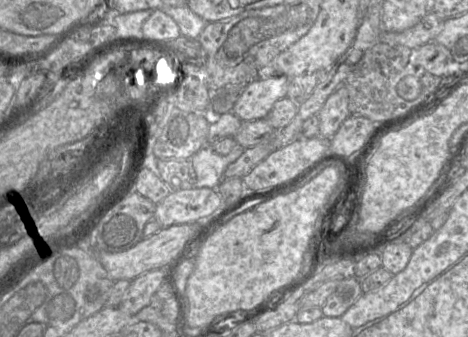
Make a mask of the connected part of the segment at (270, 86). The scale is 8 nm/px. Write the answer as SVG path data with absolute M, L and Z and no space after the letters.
M285 75L258 77L244 88L231 112L242 121L264 119L274 103L286 97L289 83Z

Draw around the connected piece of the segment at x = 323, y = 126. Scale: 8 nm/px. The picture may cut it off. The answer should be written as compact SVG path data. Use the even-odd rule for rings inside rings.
M345 86L337 88L325 101L317 113L319 136L332 138L342 122L350 115L349 95Z

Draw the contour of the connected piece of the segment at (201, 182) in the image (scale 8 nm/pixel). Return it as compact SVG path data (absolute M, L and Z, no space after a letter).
M237 144L228 154L221 155L214 152L211 146L203 146L190 158L195 171L193 187L216 188L223 179L226 167L235 161L244 149L245 147Z

